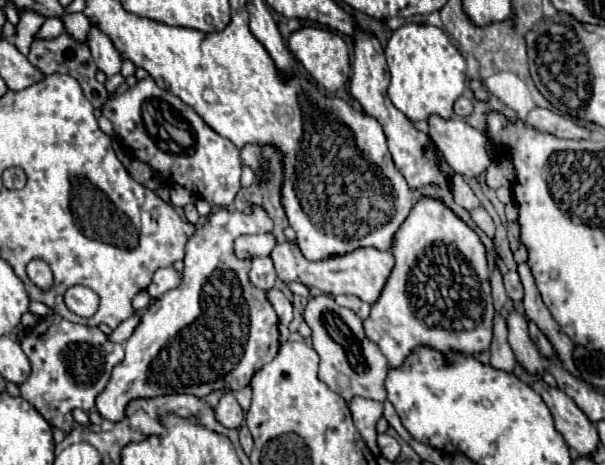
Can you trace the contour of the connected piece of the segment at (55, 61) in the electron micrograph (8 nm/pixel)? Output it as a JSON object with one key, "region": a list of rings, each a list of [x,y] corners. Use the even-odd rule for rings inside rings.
{"region":[[[61,33],[57,39],[33,39],[31,43],[31,49],[29,49],[29,61],[39,67],[43,71],[43,75],[51,75],[51,73],[69,73],[71,77],[75,77],[85,93],[85,97],[89,99],[89,103],[95,107],[95,109],[101,109],[103,103],[109,99],[109,93],[105,89],[103,83],[97,81],[97,65],[91,57],[91,51],[85,43],[81,41],[75,41],[69,33]]]}

